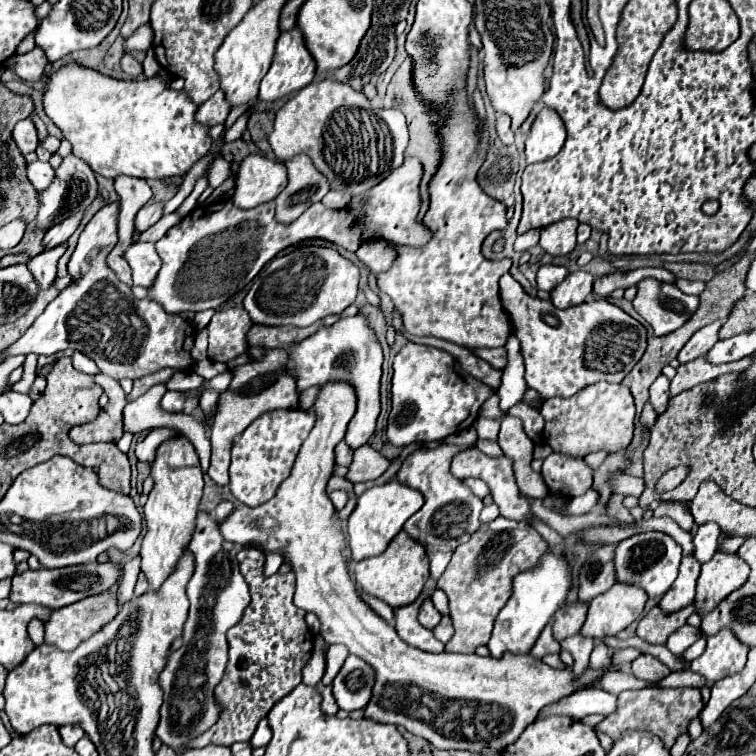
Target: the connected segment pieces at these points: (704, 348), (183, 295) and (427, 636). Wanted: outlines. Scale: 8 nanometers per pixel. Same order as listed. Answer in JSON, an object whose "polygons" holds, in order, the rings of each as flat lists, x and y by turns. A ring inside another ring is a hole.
{"polygons":[[[712,322,712,324,704,326,704,328,700,328,700,330,698,330,698,332,684,344,684,348,680,350,680,354,678,354,680,364,690,362,690,360,694,360,694,358,706,354,706,352,718,342,716,334,718,334,720,326,722,326,720,322]],[[408,158,400,168,384,178,384,182,356,196,350,206,342,210,330,210,318,202,290,224,278,224,274,220,272,202,252,210,236,210,232,200,218,200,198,206,156,242,162,268,148,288,148,298,158,302,168,314,218,308,236,292,246,288,262,270,262,266,280,250,308,238,324,238,350,252,356,252,364,240,374,236,412,248,424,246,430,242,432,232,422,220,418,220,422,206,420,180,422,164,416,158]],[[434,586,426,588,420,598,416,602,412,602,412,606,404,606,400,610,396,610,396,632,398,636,406,642,406,644,412,644,414,648,420,648,420,650,426,650,426,652,444,652,444,644,440,640,434,638,432,630,420,626,418,622,418,608,420,608,420,602,430,596]]]}

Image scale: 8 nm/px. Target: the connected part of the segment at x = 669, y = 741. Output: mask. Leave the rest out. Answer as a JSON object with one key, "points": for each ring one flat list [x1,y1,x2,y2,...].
{"points":[[646,686,642,690,626,690,618,696,616,712,608,714,600,724,596,724,598,732,608,734,612,740,622,738,628,730,648,730,656,734,666,750,670,750,678,736,688,732,690,722,702,712,704,702,698,688,660,688,660,686]]}

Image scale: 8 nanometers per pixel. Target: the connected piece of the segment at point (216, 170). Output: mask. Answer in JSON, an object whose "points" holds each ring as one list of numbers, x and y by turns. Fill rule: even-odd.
{"points":[[216,158,210,168,206,170,206,180,210,188,216,188,224,182,224,178,230,174,230,164,224,158]]}

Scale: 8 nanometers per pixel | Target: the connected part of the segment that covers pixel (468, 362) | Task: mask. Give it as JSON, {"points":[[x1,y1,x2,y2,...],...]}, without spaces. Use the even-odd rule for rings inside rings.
{"points":[[406,334,406,336,408,336,410,340,414,340,417,344,424,344,447,351,454,356,454,358,458,358,460,366,462,366,468,374,480,378,482,382,486,382,486,384,492,386,494,390,500,388,500,376,502,376,502,374,500,374,496,368,492,368,488,362,484,362,482,358,478,358,476,354,472,354,470,350,435,337,417,337,410,336,410,334]]}

